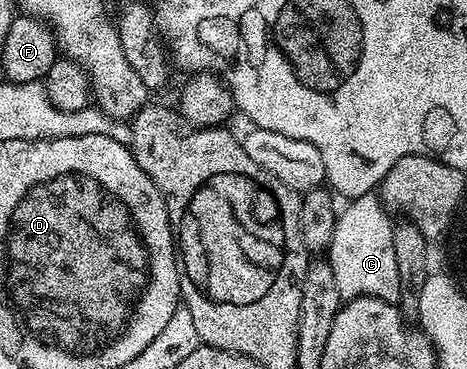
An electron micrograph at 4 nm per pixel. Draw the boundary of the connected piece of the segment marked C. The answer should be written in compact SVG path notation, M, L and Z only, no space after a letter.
M374 193L351 198L345 205L337 214L331 243L326 250L326 259L332 267L342 299L376 297L391 303L399 302L404 290L399 283L393 246L394 223L389 212Z

